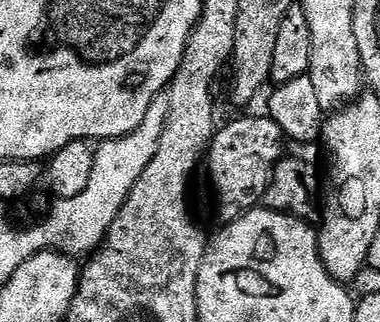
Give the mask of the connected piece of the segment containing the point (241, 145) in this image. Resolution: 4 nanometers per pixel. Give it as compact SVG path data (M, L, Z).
M261 114L261 116L241 116L238 120L233 120L230 124L225 124L216 129L213 134L212 141L207 149L207 164L209 160L209 180L213 183L213 192L217 195L217 200L221 203L221 216L222 221L232 222L238 220L241 216L244 216L246 212L250 211L254 206L260 205L262 203L263 197L265 195L265 187L269 184L269 178L273 173L274 168L277 165L278 160L282 159L283 152L281 152L281 147L286 147L287 141L284 136L282 136L279 126L275 121L270 118L268 114Z

